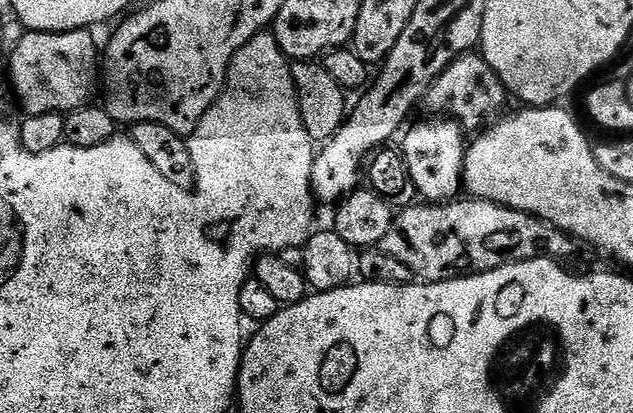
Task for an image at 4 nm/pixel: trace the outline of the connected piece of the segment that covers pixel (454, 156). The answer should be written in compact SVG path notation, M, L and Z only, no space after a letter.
M427 118L405 136L400 151L406 158L409 176L416 193L428 203L446 203L458 197L462 189L467 140L464 131L450 118Z

